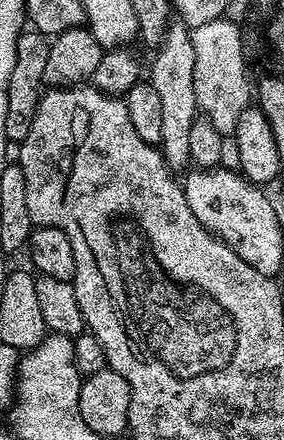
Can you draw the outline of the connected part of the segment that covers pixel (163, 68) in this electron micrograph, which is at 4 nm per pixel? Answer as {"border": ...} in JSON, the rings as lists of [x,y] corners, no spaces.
{"border":[[[172,23],[166,28],[161,45],[157,46],[154,62],[148,65],[148,80],[156,87],[160,99],[162,158],[171,171],[185,170],[191,164],[188,142],[192,123],[200,116],[195,92],[192,91],[192,75],[196,71],[196,50],[190,42],[190,29],[182,23]]]}

